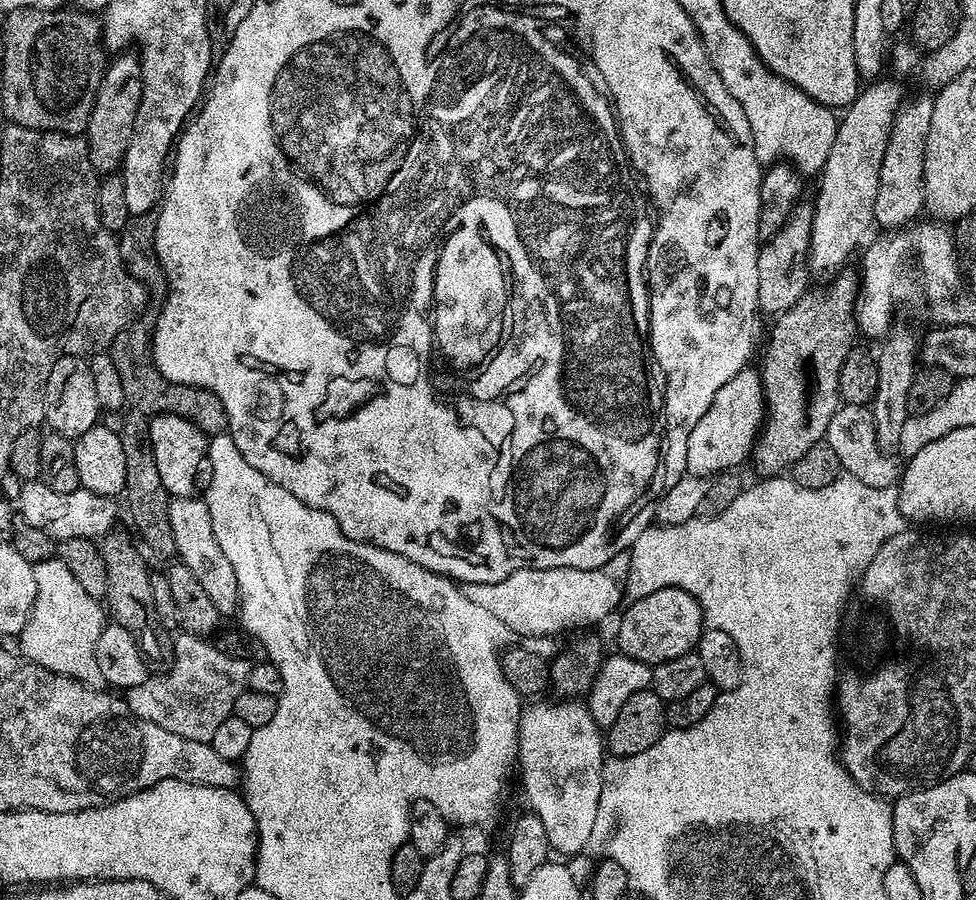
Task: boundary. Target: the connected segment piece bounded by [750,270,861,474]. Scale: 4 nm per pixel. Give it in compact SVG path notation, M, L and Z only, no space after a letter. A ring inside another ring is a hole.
M841 270L827 281L828 288L821 292L809 291L801 300L794 302L790 310L781 312L775 317L772 333L768 336L768 345L764 348L764 357L758 363L760 381L764 387L764 407L766 415L752 447L750 464L760 474L780 474L791 469L793 464L810 450L810 446L821 443L828 435L830 418L834 418L836 409L840 407L840 391L838 390L838 370L842 370L842 362L846 362L846 354L854 346L852 340L858 336L858 301L860 299L859 271Z

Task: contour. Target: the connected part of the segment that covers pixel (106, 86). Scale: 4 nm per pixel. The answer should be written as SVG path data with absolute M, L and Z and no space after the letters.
M135 51L113 55L107 61L86 129L90 162L97 174L115 173L123 165L126 150L130 150L130 142L136 133L138 106L142 102L143 89L142 66Z

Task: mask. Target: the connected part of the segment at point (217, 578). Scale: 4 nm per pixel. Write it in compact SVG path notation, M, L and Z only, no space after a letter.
M200 496L169 499L168 517L179 563L190 566L194 578L198 578L198 583L205 588L206 595L210 597L210 602L214 602L221 617L235 617L240 606L238 578L234 578L234 566L226 562L226 554L222 554L222 546L218 546L218 538L214 538L214 522L210 522L207 499Z

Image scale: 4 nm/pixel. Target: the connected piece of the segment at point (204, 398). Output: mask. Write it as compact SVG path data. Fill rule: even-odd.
M155 211L138 214L137 216L129 215L126 226L118 233L122 262L126 266L128 273L134 278L138 278L138 282L142 282L144 287L148 289L150 299L139 318L133 324L127 324L116 335L110 349L110 355L114 358L114 367L116 367L119 376L122 378L122 394L129 409L142 412L149 418L154 416L186 418L186 422L198 426L198 430L202 430L205 436L211 438L227 433L228 430L226 406L222 406L222 398L218 398L218 394L214 394L205 388L191 388L189 384L170 382L158 370L158 366L152 357L152 331L156 329L156 319L160 317L160 309L164 307L164 297L168 295L168 280L164 276L164 268L161 266L160 259L156 253L156 218L157 213Z

